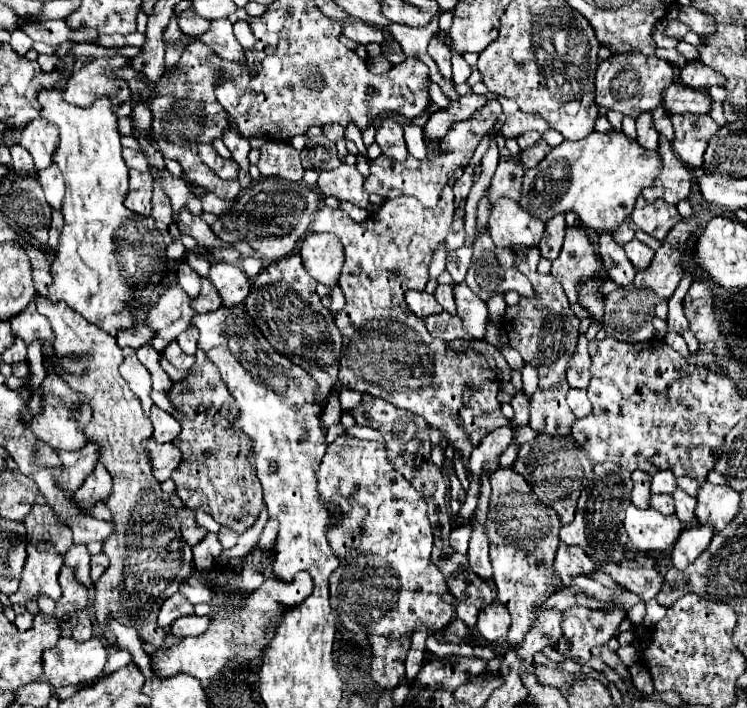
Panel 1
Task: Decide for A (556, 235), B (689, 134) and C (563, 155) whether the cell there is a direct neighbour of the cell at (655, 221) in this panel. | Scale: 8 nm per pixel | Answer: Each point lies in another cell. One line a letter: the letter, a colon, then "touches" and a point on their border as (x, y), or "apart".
A: apart
B: apart
C: touches (633, 206)

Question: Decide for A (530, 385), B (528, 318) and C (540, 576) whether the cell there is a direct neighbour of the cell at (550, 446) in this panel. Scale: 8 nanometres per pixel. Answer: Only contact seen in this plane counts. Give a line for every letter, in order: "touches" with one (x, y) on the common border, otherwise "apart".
A: apart
B: touches (553, 435)
C: touches (537, 497)

